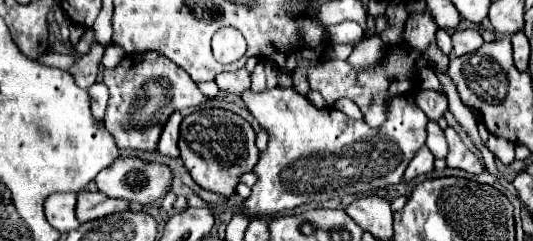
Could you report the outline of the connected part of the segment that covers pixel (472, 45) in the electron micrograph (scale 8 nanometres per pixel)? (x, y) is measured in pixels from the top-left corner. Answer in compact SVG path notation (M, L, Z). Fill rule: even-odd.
M455 29L451 39L453 39L453 55L457 57L465 53L473 53L483 45L483 39L475 29Z

